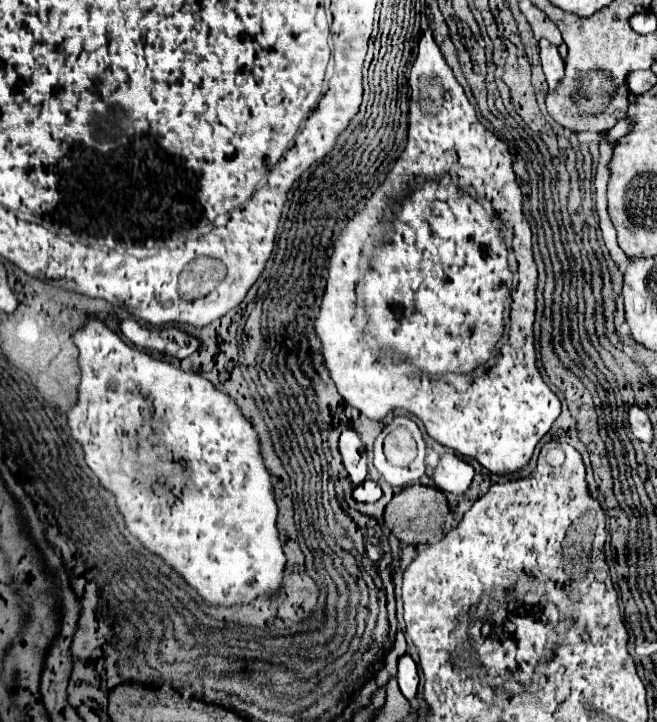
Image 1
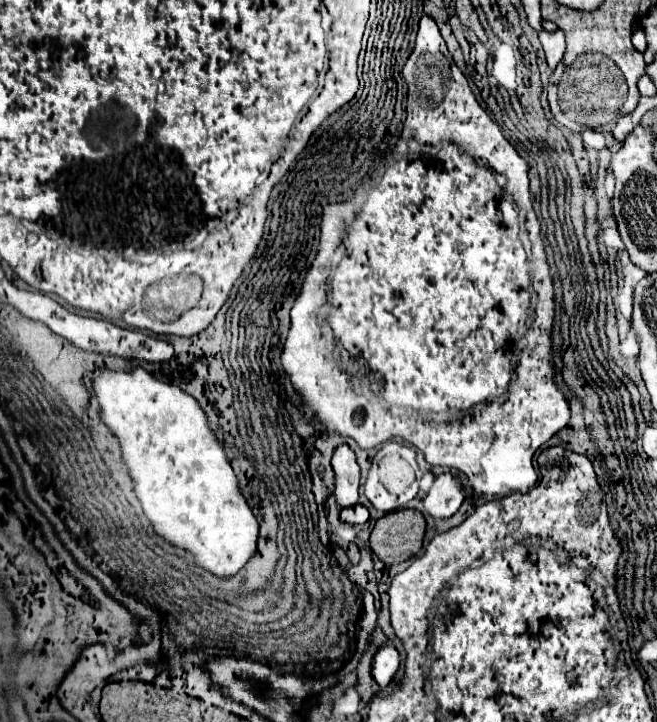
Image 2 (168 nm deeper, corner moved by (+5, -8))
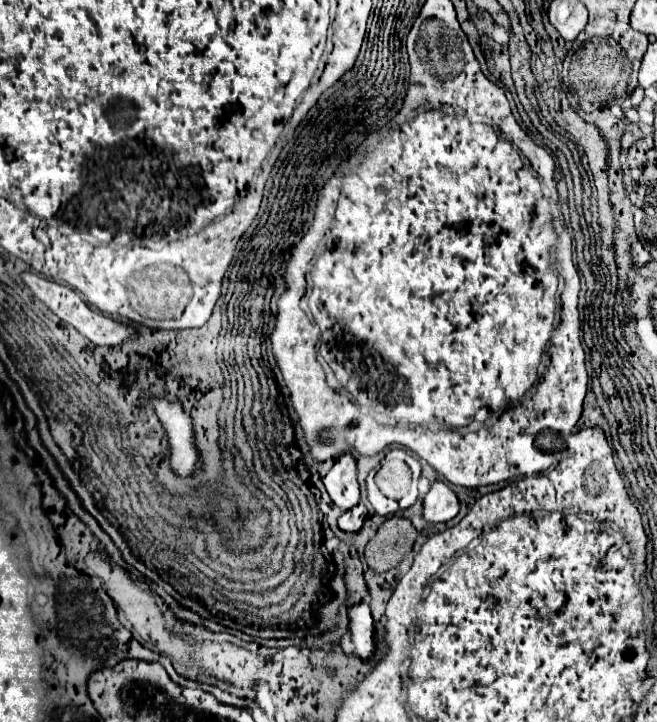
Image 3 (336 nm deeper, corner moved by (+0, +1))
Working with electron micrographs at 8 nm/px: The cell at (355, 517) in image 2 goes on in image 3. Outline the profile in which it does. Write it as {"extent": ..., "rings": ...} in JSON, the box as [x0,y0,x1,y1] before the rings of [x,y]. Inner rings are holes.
{"extent":[338,504,368,532],"rings":[[[358,504],[356,508],[350,508],[348,512],[344,512],[344,514],[338,518],[338,526],[340,526],[340,530],[344,530],[344,532],[356,532],[356,530],[362,528],[366,516],[368,516],[366,506],[364,506],[364,504]]]}

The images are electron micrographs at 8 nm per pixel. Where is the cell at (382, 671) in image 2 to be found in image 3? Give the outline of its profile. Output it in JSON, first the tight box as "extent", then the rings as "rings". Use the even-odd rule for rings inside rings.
{"extent":[350,602,378,662],"rings":[[[366,602],[352,606],[350,614],[350,636],[352,642],[364,662],[372,660],[372,656],[378,652],[378,642],[376,642],[376,624],[370,614],[370,606]]]}

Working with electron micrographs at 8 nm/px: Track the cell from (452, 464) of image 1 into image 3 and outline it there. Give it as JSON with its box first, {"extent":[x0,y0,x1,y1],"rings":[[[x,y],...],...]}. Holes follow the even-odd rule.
{"extent":[422,480,460,522],"rings":[[[436,480],[430,492],[422,498],[422,506],[424,506],[424,518],[428,522],[448,522],[458,514],[460,502],[448,484]]]}

